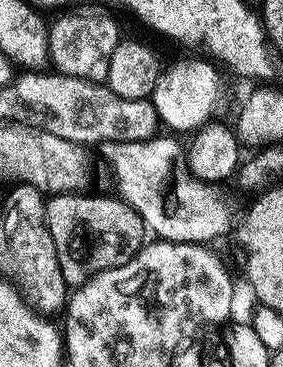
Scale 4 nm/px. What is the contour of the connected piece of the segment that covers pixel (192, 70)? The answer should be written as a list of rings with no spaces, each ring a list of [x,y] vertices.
[[[184,58],[172,63],[170,66],[165,65],[160,71],[158,82],[155,83],[155,88],[150,97],[152,105],[155,106],[155,112],[159,114],[161,123],[166,128],[168,126],[170,128],[168,130],[173,133],[195,133],[208,124],[213,119],[212,114],[216,113],[220,108],[222,102],[221,69],[213,61],[206,58],[203,59],[204,60],[198,58]]]

